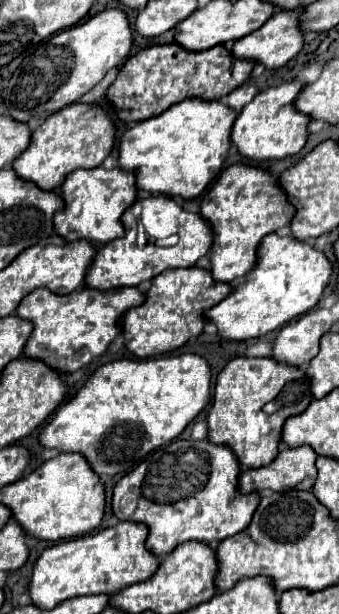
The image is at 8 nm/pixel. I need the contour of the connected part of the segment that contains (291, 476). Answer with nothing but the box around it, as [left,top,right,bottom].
[240,446,318,494]

